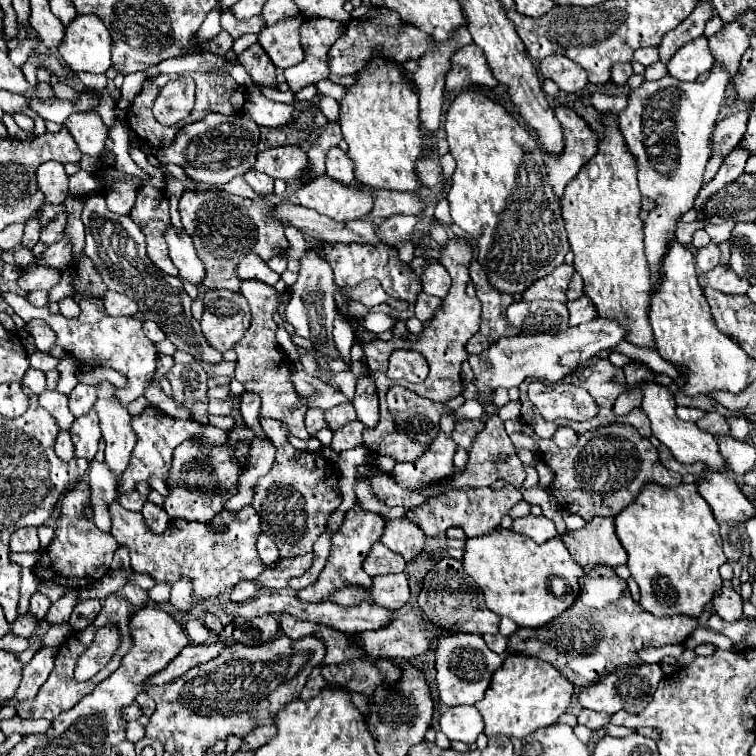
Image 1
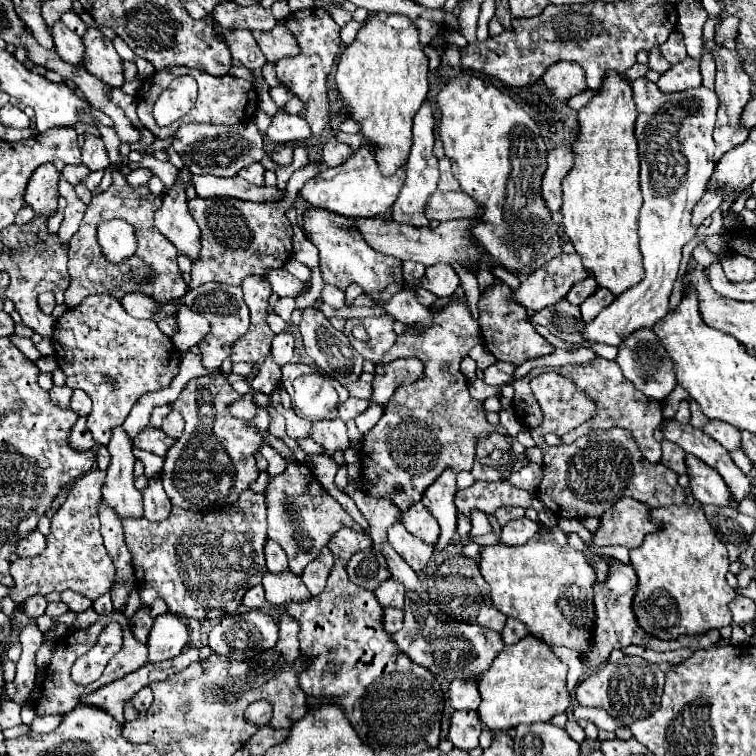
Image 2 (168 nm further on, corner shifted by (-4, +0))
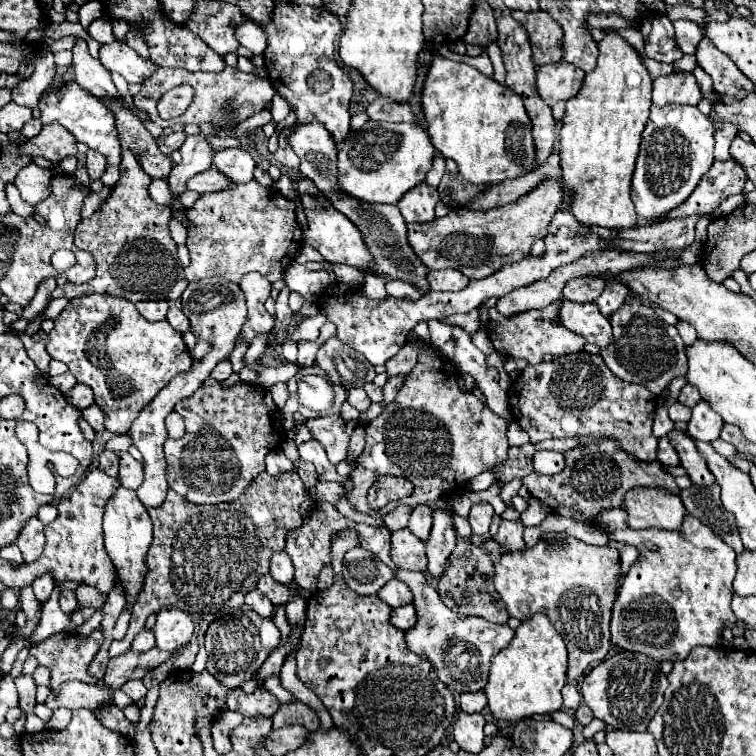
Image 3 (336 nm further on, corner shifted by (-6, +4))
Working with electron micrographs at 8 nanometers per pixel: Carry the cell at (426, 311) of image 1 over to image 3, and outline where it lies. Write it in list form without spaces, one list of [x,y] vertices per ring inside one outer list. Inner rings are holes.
[[[388,281],[386,291],[388,291],[388,295],[394,295],[398,299],[420,299],[422,297],[422,293],[416,291],[416,287],[412,287],[404,281]]]

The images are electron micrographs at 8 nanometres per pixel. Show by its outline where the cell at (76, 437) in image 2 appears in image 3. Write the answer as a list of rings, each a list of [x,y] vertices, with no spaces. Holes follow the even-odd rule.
[[[90,405],[88,409],[82,411],[82,415],[84,415],[84,419],[92,425],[94,431],[102,431],[102,429],[104,429],[104,413],[100,411],[98,405]]]

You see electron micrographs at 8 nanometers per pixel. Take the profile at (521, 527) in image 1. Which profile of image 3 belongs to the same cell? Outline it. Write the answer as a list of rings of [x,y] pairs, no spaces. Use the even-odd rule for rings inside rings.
[[[504,519],[498,533],[494,535],[494,541],[502,547],[502,553],[522,551],[526,547],[522,533],[524,533],[524,527],[522,527],[520,521],[506,521]]]

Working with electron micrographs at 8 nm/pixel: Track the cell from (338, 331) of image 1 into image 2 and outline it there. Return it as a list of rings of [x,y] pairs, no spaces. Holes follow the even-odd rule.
[[[324,287],[322,289],[322,301],[332,305],[332,307],[344,307],[344,293],[334,289],[334,287]]]

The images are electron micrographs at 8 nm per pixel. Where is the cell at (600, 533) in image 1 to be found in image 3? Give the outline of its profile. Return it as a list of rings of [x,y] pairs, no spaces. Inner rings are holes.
[[[636,489],[628,491],[624,499],[628,513],[628,527],[632,529],[678,529],[686,509],[678,495],[664,489]]]

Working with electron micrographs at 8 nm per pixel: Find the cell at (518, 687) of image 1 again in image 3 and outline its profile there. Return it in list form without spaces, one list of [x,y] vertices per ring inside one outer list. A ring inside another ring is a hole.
[[[536,613],[532,619],[522,621],[510,645],[492,659],[490,679],[484,689],[492,715],[496,719],[516,723],[530,715],[558,711],[562,707],[560,689],[566,685],[566,667],[564,641],[548,617]]]

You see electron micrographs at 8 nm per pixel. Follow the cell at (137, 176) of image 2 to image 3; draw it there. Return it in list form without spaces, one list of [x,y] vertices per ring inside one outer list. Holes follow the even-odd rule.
[[[106,103],[110,111],[116,115],[116,127],[120,131],[120,143],[124,149],[130,149],[142,169],[154,177],[154,179],[166,179],[172,169],[172,161],[164,155],[160,155],[160,149],[156,147],[156,139],[146,131],[146,127],[136,121],[136,117],[130,111],[116,111],[112,103]]]

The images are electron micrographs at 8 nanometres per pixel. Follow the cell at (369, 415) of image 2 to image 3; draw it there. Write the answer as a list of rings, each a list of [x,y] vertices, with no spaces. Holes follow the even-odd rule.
[[[396,375],[396,377],[388,377],[386,385],[384,385],[384,403],[392,403],[398,395],[398,389],[404,385],[406,375]]]

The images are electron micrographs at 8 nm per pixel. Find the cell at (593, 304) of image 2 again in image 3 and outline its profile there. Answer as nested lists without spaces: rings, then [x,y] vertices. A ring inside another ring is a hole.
[[[606,283],[606,289],[600,295],[600,299],[596,301],[596,305],[598,305],[600,313],[608,317],[608,315],[612,315],[628,299],[628,295],[630,295],[628,287],[620,285],[620,283]]]

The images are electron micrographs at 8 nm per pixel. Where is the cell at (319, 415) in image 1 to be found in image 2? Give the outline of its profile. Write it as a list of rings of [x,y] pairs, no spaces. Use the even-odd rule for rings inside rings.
[[[330,419],[330,421],[316,421],[312,425],[310,437],[322,445],[326,449],[326,455],[332,457],[332,453],[336,449],[346,449],[348,443],[348,435],[346,435],[346,423],[342,419]]]

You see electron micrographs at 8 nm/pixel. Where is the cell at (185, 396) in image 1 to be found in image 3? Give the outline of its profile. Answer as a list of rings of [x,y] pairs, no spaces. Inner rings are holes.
[[[208,377],[194,395],[178,401],[174,409],[184,419],[186,433],[182,439],[168,439],[164,443],[164,455],[168,463],[168,487],[172,487],[186,501],[196,505],[234,501],[236,497],[240,497],[248,483],[264,471],[264,457],[270,451],[276,451],[286,441],[286,431],[278,425],[280,409],[272,401],[270,391],[260,385],[238,381],[234,387],[222,389],[216,379]]]

